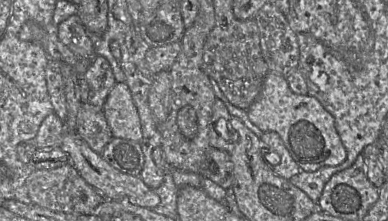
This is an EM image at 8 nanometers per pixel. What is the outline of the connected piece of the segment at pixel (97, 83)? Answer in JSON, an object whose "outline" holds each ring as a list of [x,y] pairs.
{"outline":[[[96,56],[80,78],[82,103],[103,109],[107,96],[115,84],[115,77],[108,61],[102,56]]]}

